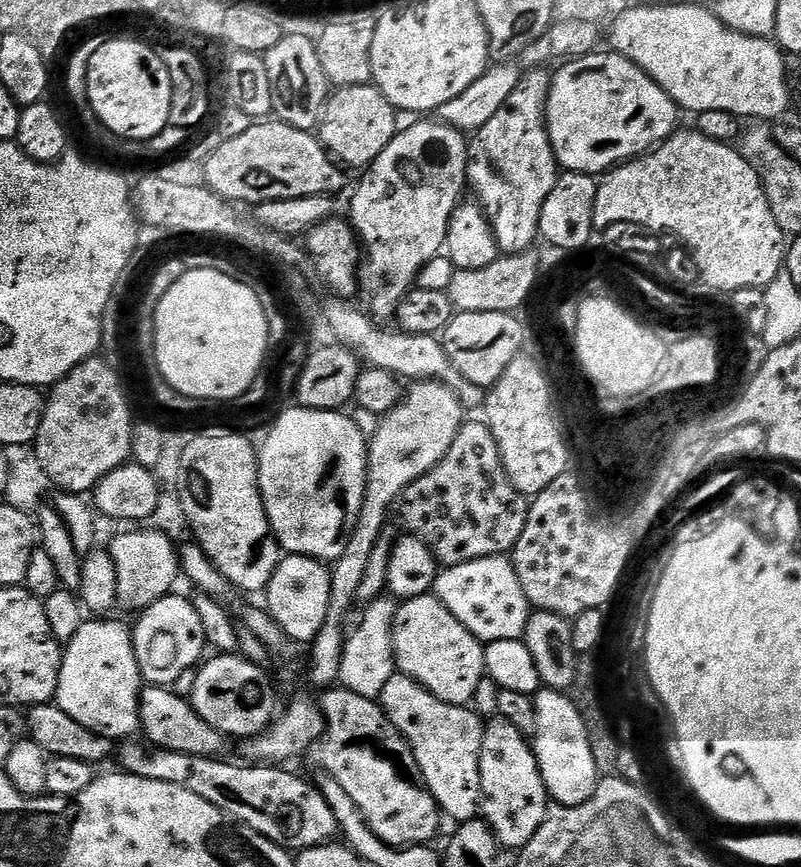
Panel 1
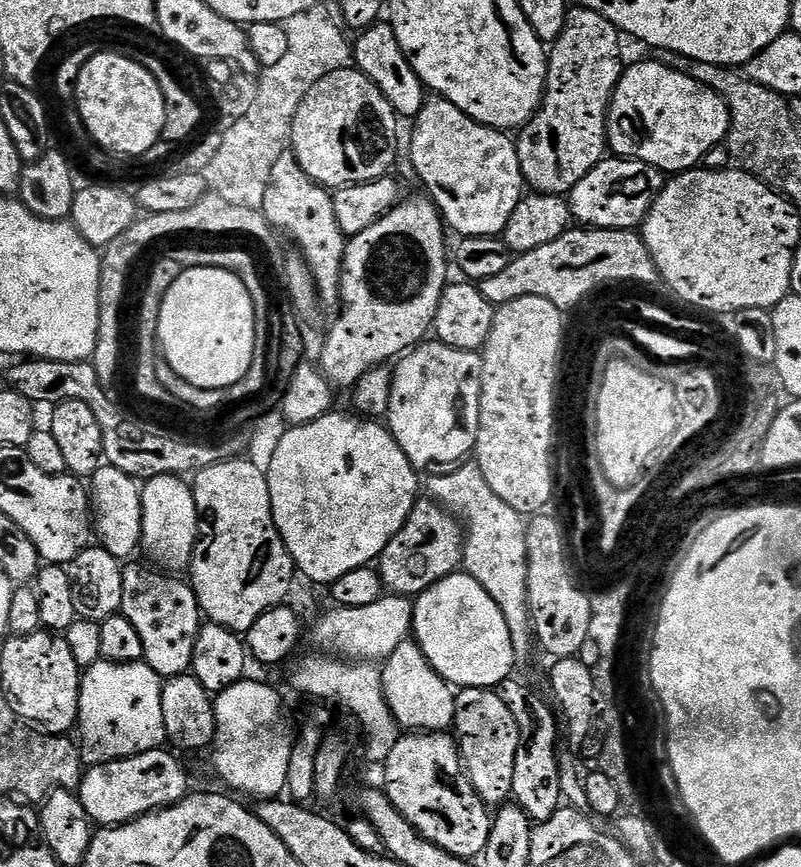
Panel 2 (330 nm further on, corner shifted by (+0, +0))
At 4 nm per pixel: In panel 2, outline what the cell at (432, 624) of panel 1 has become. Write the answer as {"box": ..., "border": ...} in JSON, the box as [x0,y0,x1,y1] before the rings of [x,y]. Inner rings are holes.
{"box":[380,639,457,734],"border":[[[415,639],[404,640],[398,650],[394,650],[394,654],[383,661],[380,677],[384,683],[386,702],[401,729],[427,734],[448,732],[455,725],[457,693],[451,684],[435,672]]]}

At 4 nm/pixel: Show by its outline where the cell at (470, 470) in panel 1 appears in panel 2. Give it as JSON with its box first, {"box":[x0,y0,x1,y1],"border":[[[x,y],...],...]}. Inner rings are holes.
{"box":[378,499,465,598],"border":[[[417,499],[402,530],[382,550],[378,561],[380,580],[389,593],[416,598],[463,565],[464,544],[465,529],[456,516],[435,499]]]}

